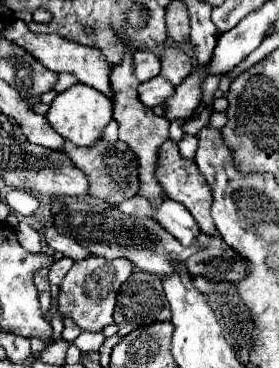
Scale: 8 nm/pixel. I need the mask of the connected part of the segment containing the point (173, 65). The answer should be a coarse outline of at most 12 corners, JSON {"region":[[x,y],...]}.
{"region":[[173,45],[161,51],[161,73],[175,87],[189,75],[189,55]]}

